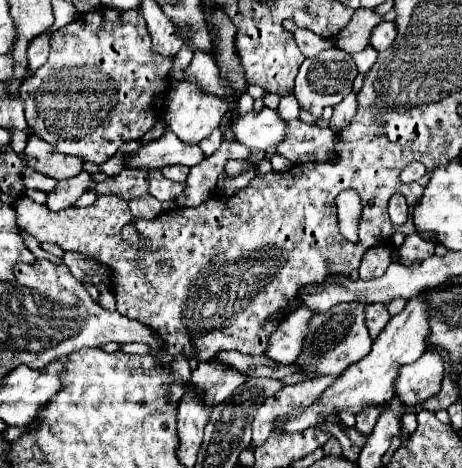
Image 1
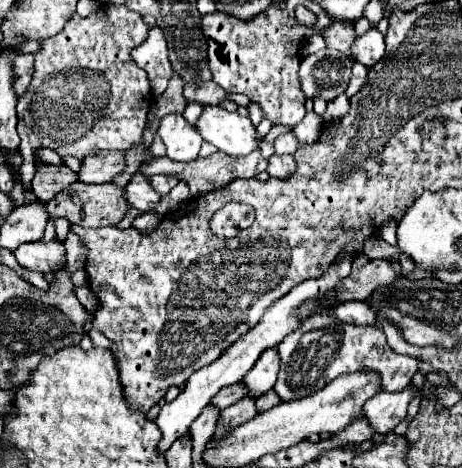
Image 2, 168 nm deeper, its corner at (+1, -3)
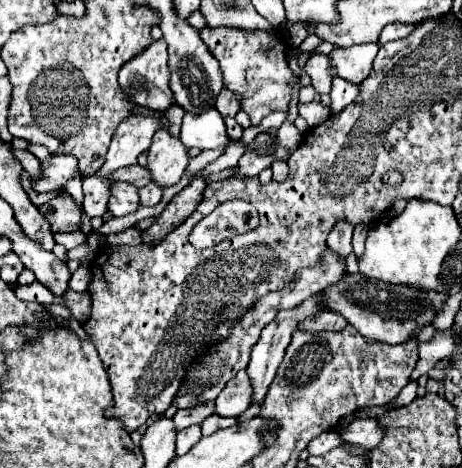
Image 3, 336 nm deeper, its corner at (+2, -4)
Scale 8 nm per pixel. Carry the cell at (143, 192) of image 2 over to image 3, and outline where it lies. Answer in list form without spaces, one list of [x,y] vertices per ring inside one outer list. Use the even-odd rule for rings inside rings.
[[[116,182],[108,202],[108,210],[114,216],[128,216],[134,214],[138,208],[140,208],[138,188],[134,188],[134,184],[130,182]]]

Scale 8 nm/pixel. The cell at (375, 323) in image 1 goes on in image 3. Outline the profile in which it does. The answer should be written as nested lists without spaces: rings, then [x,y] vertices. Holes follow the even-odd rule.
[[[324,310],[324,312],[316,314],[314,318],[306,318],[306,322],[302,322],[300,330],[320,332],[320,330],[342,330],[344,326],[348,326],[346,318],[342,318],[340,314],[336,314],[332,310]]]

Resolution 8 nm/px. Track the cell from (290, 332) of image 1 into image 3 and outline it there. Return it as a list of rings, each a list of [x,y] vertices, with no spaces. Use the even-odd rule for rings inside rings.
[[[238,370],[238,374],[224,386],[220,396],[216,398],[216,414],[220,416],[238,416],[248,410],[252,402],[252,382],[246,370]]]

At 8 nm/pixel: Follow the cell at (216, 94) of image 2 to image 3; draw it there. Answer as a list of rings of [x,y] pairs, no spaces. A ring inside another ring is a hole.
[[[222,88],[220,94],[218,94],[218,98],[216,98],[216,108],[218,108],[218,112],[222,116],[234,116],[240,110],[238,98],[234,98],[234,94],[230,94],[230,90]]]

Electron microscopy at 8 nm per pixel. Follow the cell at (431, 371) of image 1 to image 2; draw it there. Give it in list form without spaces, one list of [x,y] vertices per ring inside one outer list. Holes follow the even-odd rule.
[[[411,385],[399,393],[377,393],[363,405],[363,419],[367,419],[373,433],[387,435],[391,433],[405,417],[407,417],[407,405],[413,399],[417,387]]]

